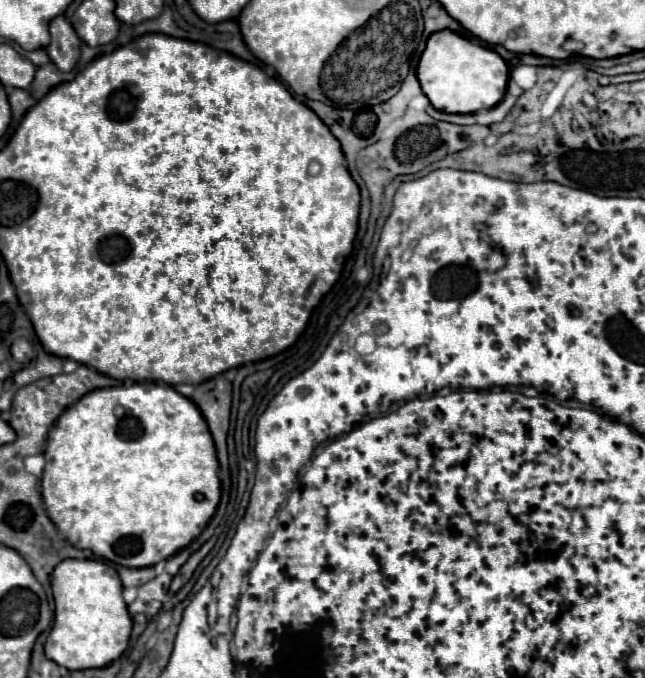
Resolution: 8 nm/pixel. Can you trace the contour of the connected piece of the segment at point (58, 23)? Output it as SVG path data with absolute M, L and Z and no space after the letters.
M65 16L54 18L50 22L50 36L52 40L46 46L50 60L58 70L70 72L79 59L81 44L72 24Z

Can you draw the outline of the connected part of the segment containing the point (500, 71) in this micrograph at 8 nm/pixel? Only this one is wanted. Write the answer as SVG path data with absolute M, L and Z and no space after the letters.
M440 30L428 38L416 76L420 80L422 92L436 110L472 114L482 108L492 108L502 100L508 84L508 66L498 52L474 44L456 32Z

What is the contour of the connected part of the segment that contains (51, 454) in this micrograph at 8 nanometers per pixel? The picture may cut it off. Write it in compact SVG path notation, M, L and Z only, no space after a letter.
M136 382L130 386L114 386L104 390L92 390L84 398L80 398L76 404L72 404L64 414L58 418L56 426L52 426L48 434L48 444L44 450L44 476L42 476L42 498L48 516L56 524L56 528L66 536L66 540L78 548L88 548L96 556L106 558L114 564L128 566L128 568L144 568L154 566L166 558L170 558L180 548L188 546L208 524L208 520L214 515L220 502L220 478L218 478L218 458L214 450L214 440L208 430L206 420L202 418L200 410L194 402L178 394L172 386L156 384L156 382Z

